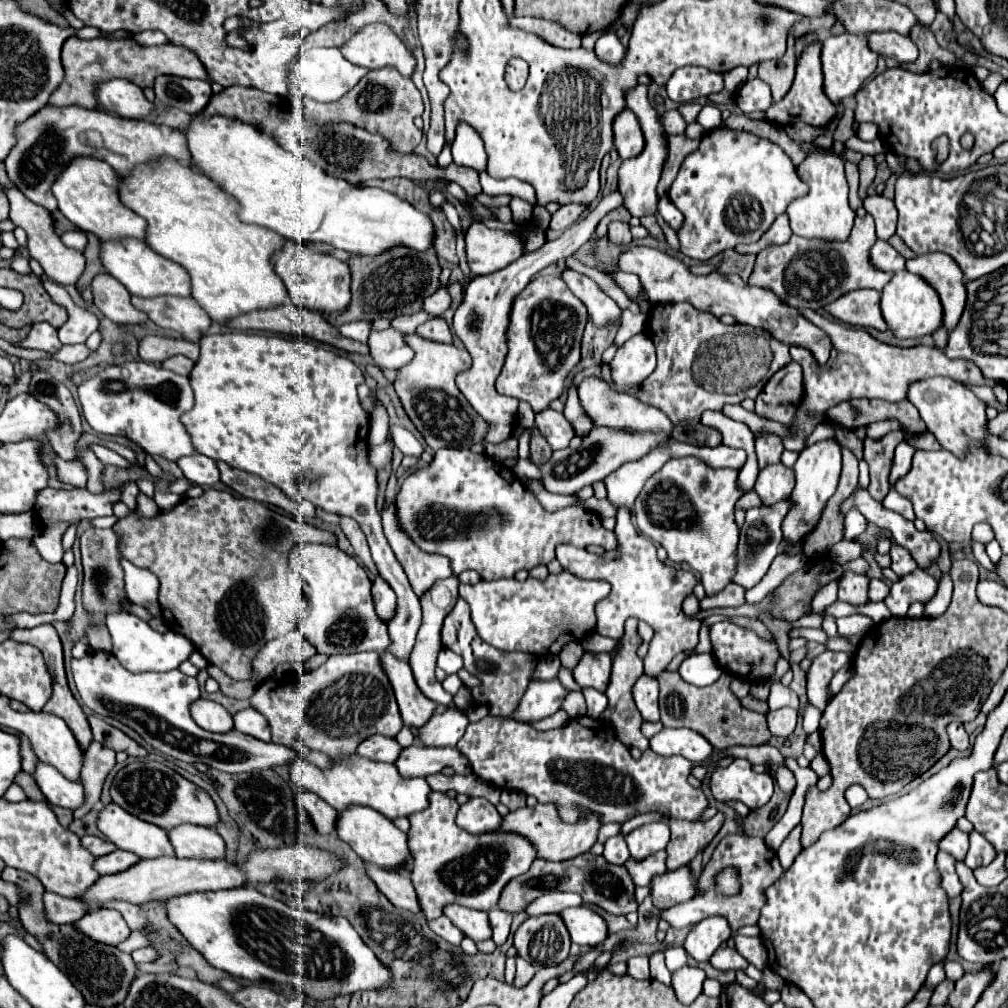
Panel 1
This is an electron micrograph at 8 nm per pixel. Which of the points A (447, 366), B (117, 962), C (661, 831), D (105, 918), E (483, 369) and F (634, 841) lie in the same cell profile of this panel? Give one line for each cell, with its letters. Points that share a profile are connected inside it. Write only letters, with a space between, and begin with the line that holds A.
A
B
C F
D
E

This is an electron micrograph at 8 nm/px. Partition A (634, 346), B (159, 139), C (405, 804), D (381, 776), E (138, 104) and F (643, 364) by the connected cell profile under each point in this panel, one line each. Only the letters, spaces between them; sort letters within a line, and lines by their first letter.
A F
B
C D
E

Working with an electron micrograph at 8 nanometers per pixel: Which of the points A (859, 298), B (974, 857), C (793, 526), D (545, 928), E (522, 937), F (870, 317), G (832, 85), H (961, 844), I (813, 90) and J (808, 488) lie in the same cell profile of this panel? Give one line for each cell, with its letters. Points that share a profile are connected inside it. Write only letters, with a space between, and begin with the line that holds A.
A F
B
C J
D E
G
H
I

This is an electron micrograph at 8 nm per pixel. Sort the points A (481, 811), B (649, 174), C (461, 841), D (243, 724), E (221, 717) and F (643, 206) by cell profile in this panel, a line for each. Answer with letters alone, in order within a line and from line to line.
A
B F
C
D
E

